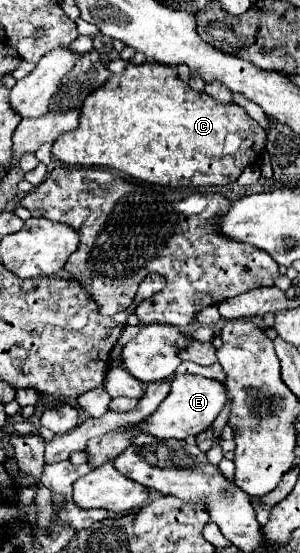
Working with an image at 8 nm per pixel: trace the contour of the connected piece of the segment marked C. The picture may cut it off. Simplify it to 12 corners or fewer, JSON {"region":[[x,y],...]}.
{"region":[[129,62],[53,144],[69,166],[225,186],[263,154],[235,102]]}

